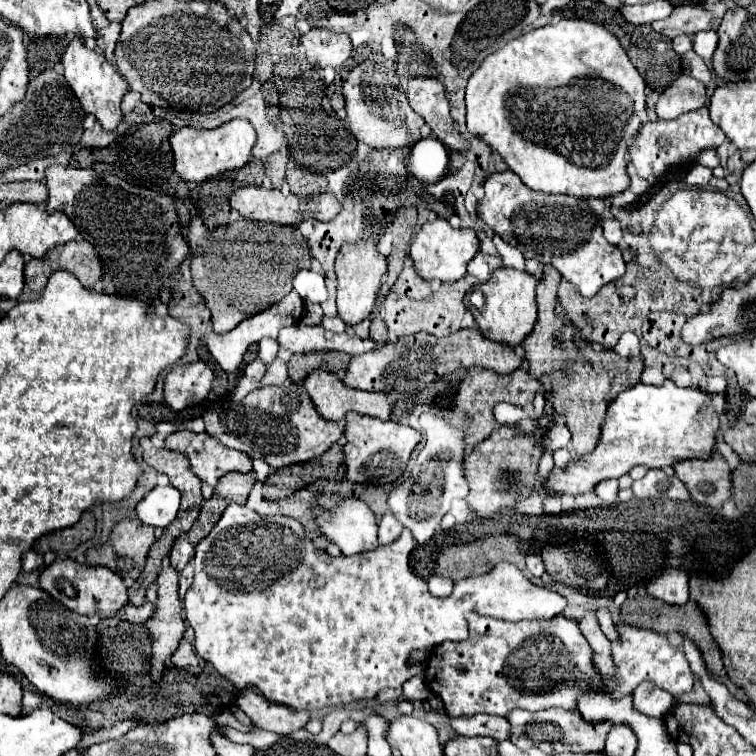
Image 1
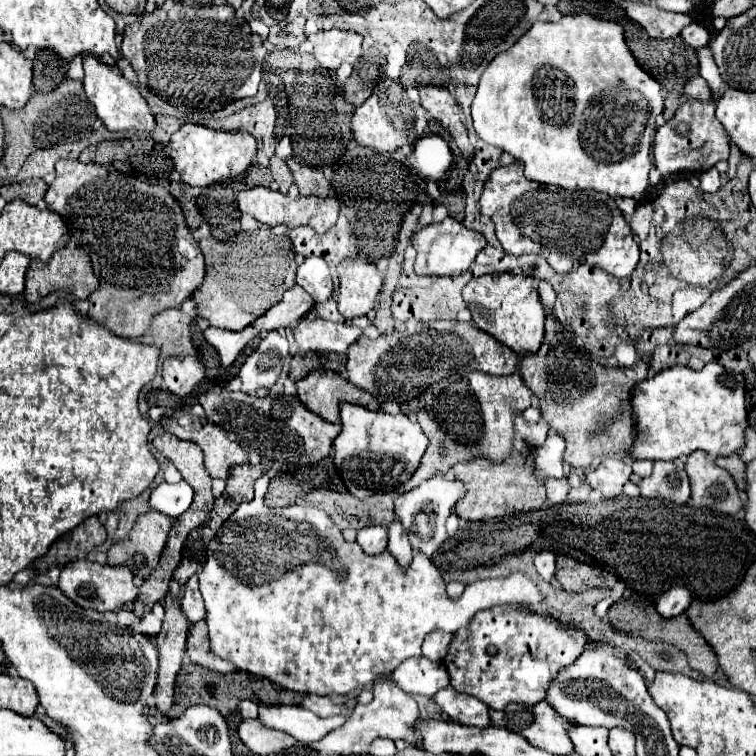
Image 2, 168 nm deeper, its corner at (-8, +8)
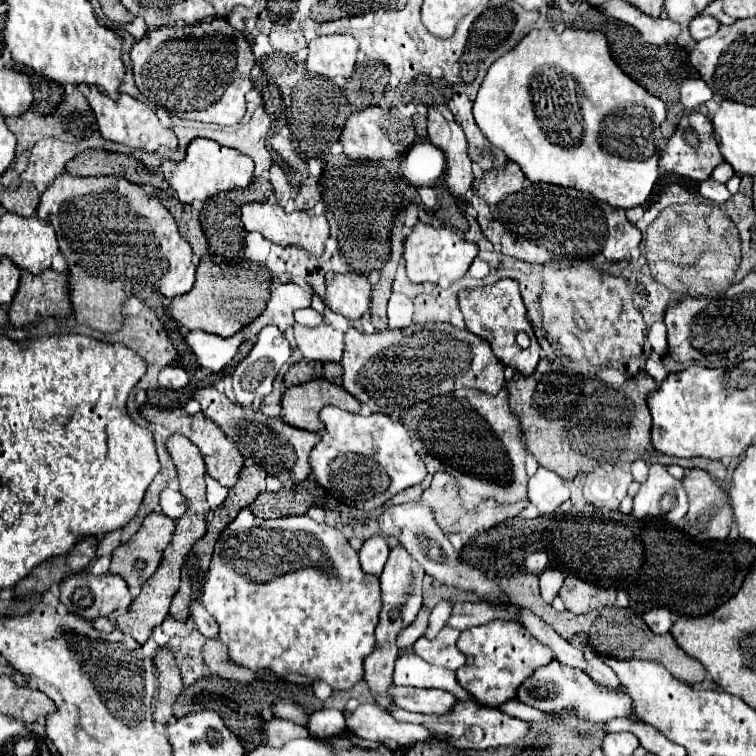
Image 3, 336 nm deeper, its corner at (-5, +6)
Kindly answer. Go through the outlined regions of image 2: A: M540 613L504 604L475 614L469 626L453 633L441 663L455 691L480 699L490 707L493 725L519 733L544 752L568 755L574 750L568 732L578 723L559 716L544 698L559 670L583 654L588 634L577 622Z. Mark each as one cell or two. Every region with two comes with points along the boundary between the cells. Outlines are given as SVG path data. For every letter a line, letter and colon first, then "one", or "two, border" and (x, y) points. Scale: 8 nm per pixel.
A: two, border (543, 701), (540, 700), (534, 704), (511, 702), (502, 709), (490, 710)

